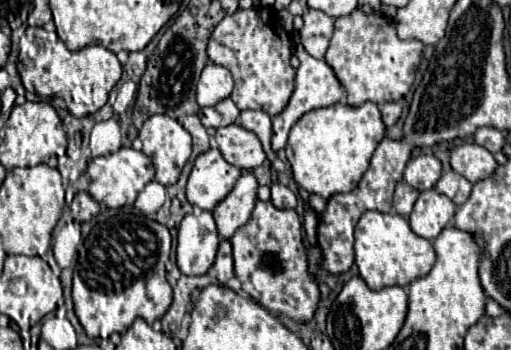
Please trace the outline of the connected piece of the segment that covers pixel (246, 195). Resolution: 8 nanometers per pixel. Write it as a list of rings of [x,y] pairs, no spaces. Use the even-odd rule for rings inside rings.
[[[248,170],[242,172],[242,176],[238,178],[236,186],[232,188],[232,192],[214,208],[214,220],[218,224],[218,232],[220,238],[232,238],[232,234],[236,232],[236,228],[244,226],[254,210],[256,204],[256,190],[258,190],[258,182],[256,176]]]

